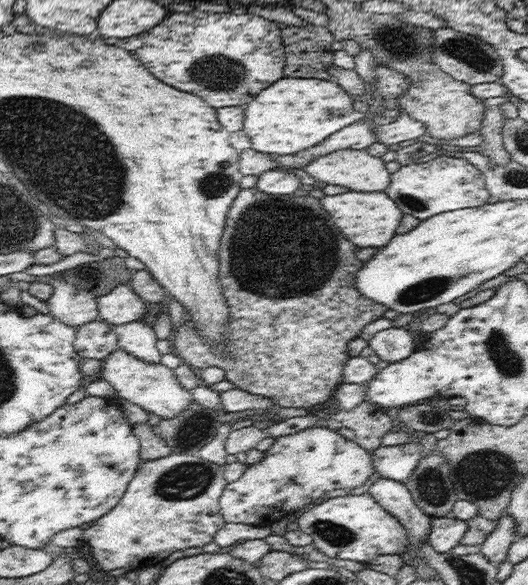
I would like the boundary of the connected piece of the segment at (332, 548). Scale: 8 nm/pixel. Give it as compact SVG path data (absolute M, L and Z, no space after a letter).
M369 493L327 499L298 518L300 531L307 533L312 538L313 545L327 557L371 563L378 555L402 554L408 544L407 530L399 524L395 516L391 516L383 506L377 504Z

